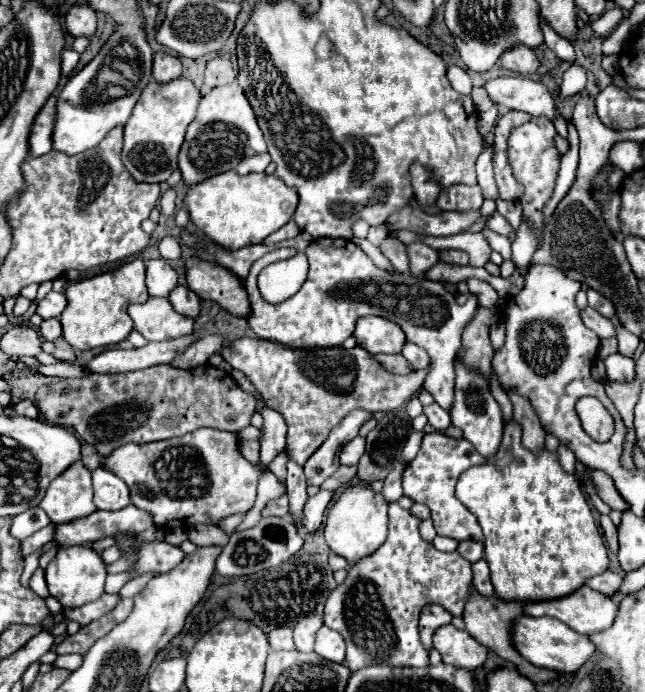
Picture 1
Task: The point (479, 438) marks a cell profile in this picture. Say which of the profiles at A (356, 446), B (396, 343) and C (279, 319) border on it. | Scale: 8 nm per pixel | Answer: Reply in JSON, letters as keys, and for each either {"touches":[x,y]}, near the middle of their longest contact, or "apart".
{"A":"apart","B":"apart","C":{"touches":[454,386]}}

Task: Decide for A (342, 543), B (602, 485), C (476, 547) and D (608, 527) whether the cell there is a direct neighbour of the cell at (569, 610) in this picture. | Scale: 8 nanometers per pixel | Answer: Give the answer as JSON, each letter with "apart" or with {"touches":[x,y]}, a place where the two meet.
{"A":"apart","B":"apart","C":"apart","D":"apart"}

